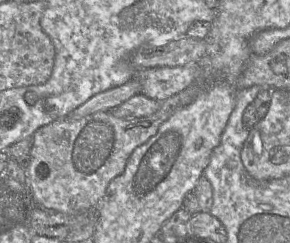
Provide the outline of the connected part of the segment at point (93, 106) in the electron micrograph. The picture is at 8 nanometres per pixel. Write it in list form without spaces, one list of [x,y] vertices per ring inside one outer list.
[[[134,76],[125,84],[100,92],[73,110],[67,117],[80,119],[97,112],[112,111],[131,97],[141,93],[141,83]]]

